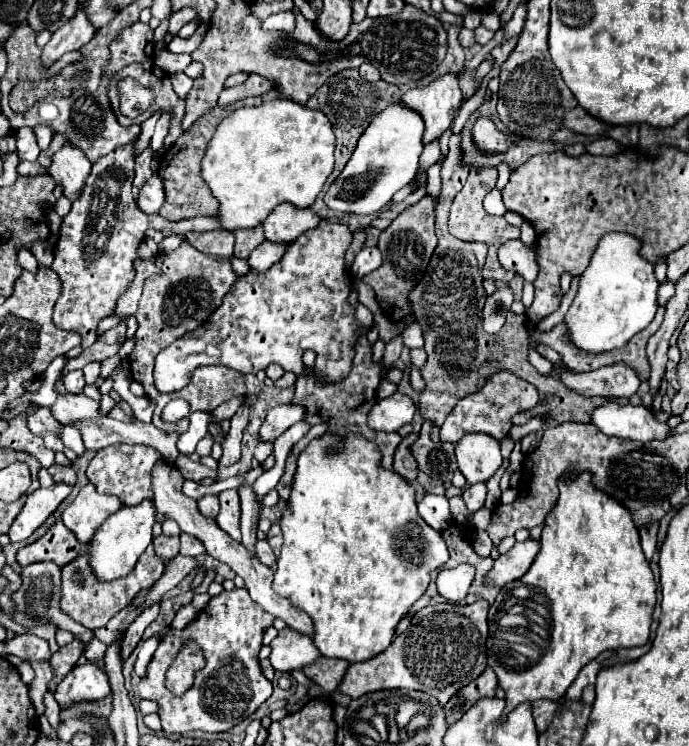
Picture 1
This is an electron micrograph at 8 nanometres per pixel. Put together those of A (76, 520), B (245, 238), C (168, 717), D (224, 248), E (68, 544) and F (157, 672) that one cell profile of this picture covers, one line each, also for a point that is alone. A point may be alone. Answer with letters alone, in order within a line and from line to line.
A
B
C F
D
E

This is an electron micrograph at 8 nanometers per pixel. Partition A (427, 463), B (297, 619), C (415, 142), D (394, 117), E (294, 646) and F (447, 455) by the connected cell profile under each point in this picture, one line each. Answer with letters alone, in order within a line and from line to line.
A F
B
C D
E

